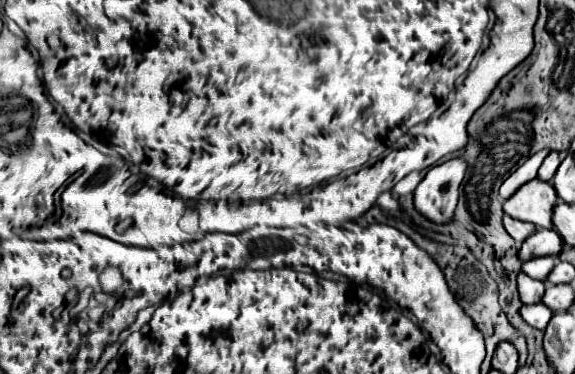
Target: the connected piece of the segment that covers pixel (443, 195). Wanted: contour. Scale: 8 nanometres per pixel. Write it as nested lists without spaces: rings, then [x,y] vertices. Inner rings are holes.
[[[455,157],[447,163],[431,167],[415,189],[417,211],[435,223],[451,221],[459,197],[459,185],[465,173],[467,161],[463,161],[463,157]]]

